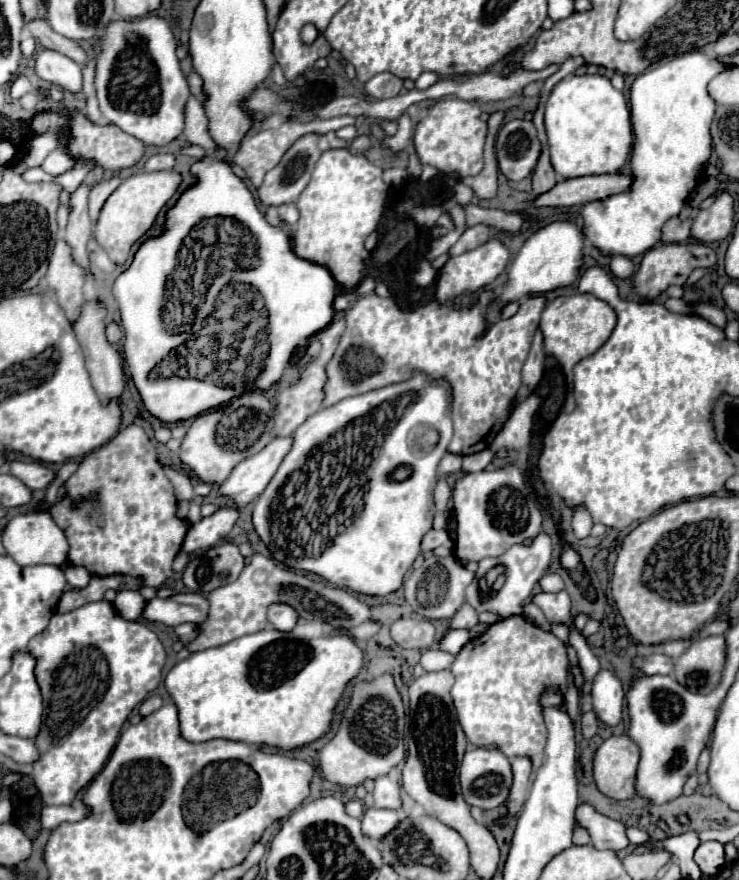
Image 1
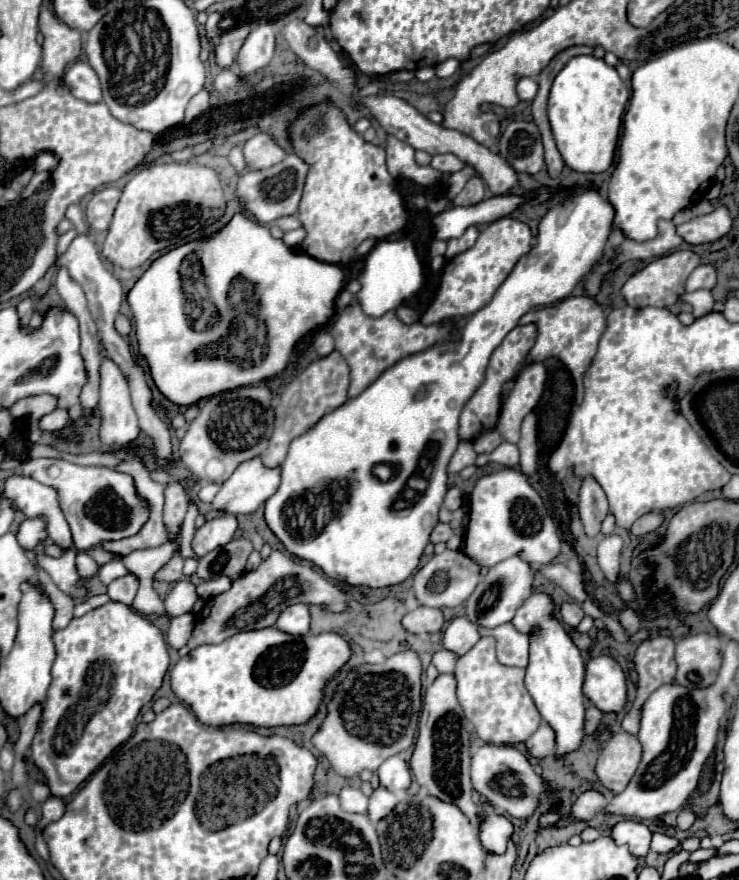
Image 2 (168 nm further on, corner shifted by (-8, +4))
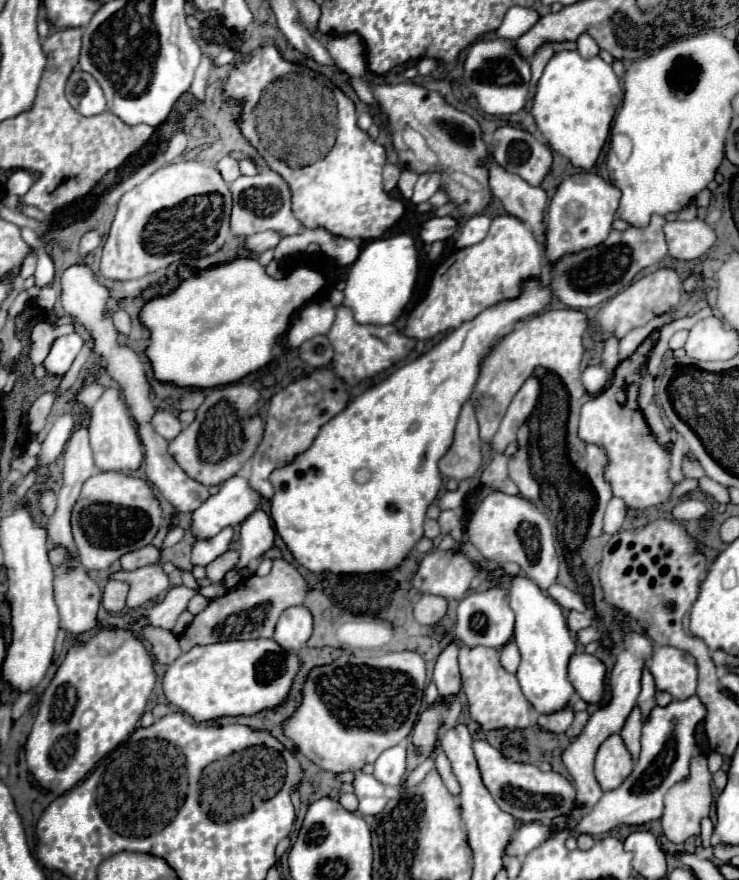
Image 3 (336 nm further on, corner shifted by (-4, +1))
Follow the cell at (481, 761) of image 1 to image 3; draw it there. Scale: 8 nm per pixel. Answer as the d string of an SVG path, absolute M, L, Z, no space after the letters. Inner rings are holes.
M475 740L473 752L475 752L475 758L479 762L479 770L481 770L485 788L491 792L497 806L503 812L515 816L517 820L521 820L525 824L537 822L543 818L553 820L557 816L571 814L577 808L575 788L565 776L561 776L557 772L543 772L533 764L513 762L513 760L505 758L499 750L489 746L485 740Z

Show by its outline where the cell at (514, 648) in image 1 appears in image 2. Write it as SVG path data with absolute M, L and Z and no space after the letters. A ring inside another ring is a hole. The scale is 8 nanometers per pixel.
M485 635L477 641L473 649L469 649L463 657L459 657L455 667L457 677L457 699L465 711L465 717L473 723L477 735L485 743L493 745L517 745L527 741L541 725L541 715L531 701L531 695L525 689L523 677L525 669L501 665L495 657L495 637Z

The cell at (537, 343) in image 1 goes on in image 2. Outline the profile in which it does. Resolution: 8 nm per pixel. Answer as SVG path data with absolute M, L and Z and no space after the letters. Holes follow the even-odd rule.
M529 363L519 379L515 381L515 387L511 389L507 401L503 403L497 431L503 435L505 441L517 443L519 441L519 425L527 413L533 411L537 405L543 387L545 387L545 365L543 363Z

